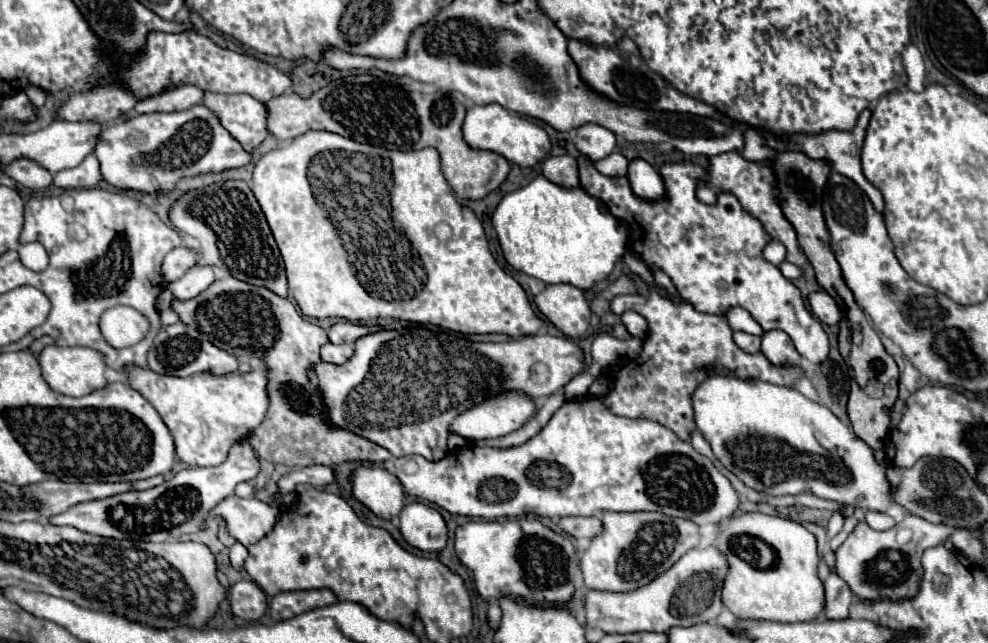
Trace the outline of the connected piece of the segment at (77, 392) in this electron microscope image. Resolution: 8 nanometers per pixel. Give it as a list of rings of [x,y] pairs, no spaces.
[[[48,345],[42,349],[38,363],[42,367],[42,377],[46,383],[60,395],[68,397],[82,397],[106,385],[106,363],[98,351],[90,351],[88,347],[58,347]]]

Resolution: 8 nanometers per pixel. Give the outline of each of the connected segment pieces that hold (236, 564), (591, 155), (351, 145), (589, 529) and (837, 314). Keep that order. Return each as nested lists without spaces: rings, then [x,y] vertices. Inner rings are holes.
[[[234,543],[234,545],[230,547],[230,561],[232,561],[232,567],[240,571],[240,569],[244,567],[246,555],[248,555],[248,549],[246,549],[244,545],[240,545],[240,543]]]
[[[588,123],[574,131],[574,145],[592,163],[608,157],[616,149],[616,137],[606,127]]]
[[[308,131],[308,133],[292,139],[288,147],[272,149],[264,157],[260,157],[260,161],[254,167],[252,191],[266,215],[266,221],[270,223],[272,235],[278,243],[280,253],[282,253],[282,259],[286,265],[286,275],[288,275],[288,289],[294,295],[302,313],[308,317],[316,317],[316,319],[340,317],[340,319],[348,319],[348,321],[370,321],[370,319],[378,319],[378,317],[398,317],[398,319],[412,321],[412,323],[438,325],[438,327],[444,327],[450,331],[460,331],[466,336],[506,333],[510,337],[520,337],[520,335],[530,335],[530,333],[536,333],[542,329],[542,321],[532,313],[532,307],[530,307],[530,301],[528,301],[528,295],[524,293],[524,289],[510,275],[506,275],[500,269],[500,265],[494,261],[494,257],[488,249],[488,241],[486,241],[482,223],[476,219],[476,215],[468,207],[458,205],[452,189],[448,187],[448,183],[442,175],[440,155],[434,147],[426,147],[420,151],[388,151],[382,147],[366,145],[366,143],[354,143],[352,139],[346,139],[342,135],[334,135],[328,131]],[[438,223],[450,225],[450,229],[452,229],[450,239],[440,241],[436,237],[434,229]]]
[[[562,517],[558,529],[576,539],[592,539],[602,531],[602,523],[598,517]]]
[[[823,290],[822,295],[820,293],[810,293],[808,295],[808,303],[810,303],[810,311],[814,313],[814,317],[820,323],[836,325],[840,321],[840,317],[842,317],[842,311],[836,305],[836,301]]]

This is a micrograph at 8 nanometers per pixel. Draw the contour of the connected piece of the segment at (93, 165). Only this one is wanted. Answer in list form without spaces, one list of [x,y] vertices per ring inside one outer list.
[[[90,153],[86,159],[72,169],[62,169],[54,173],[54,185],[62,189],[82,189],[82,187],[94,187],[102,181],[98,159]]]

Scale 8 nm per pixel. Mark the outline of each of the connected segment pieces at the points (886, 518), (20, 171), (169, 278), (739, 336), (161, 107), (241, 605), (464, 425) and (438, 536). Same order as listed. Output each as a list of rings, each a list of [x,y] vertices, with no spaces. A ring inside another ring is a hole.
[[[868,511],[866,513],[866,523],[872,527],[872,529],[890,529],[894,527],[894,519],[886,513],[874,513],[874,511]]]
[[[16,159],[4,167],[4,173],[28,189],[46,189],[52,185],[52,175],[30,159]]]
[[[176,247],[172,249],[166,257],[164,257],[164,263],[162,263],[162,279],[166,285],[170,285],[172,281],[176,281],[178,277],[182,277],[190,267],[194,267],[198,261],[196,253],[190,251],[188,247]]]
[[[735,331],[733,333],[734,342],[747,353],[756,353],[760,351],[761,336],[754,336],[744,332]]]
[[[182,85],[164,91],[162,95],[138,101],[134,111],[136,113],[172,113],[172,111],[184,111],[198,103],[202,103],[204,91],[192,85]]]
[[[238,581],[230,589],[230,607],[234,615],[246,621],[258,621],[264,615],[268,601],[254,581]]]
[[[502,393],[502,395],[496,395],[494,399],[488,399],[484,405],[476,405],[470,411],[458,415],[452,421],[452,431],[468,441],[502,437],[502,435],[508,435],[508,433],[520,429],[534,415],[534,411],[536,411],[536,405],[530,397],[518,395],[518,393]]]
[[[410,503],[402,509],[400,531],[406,543],[420,551],[442,551],[448,541],[446,521],[424,503]]]

